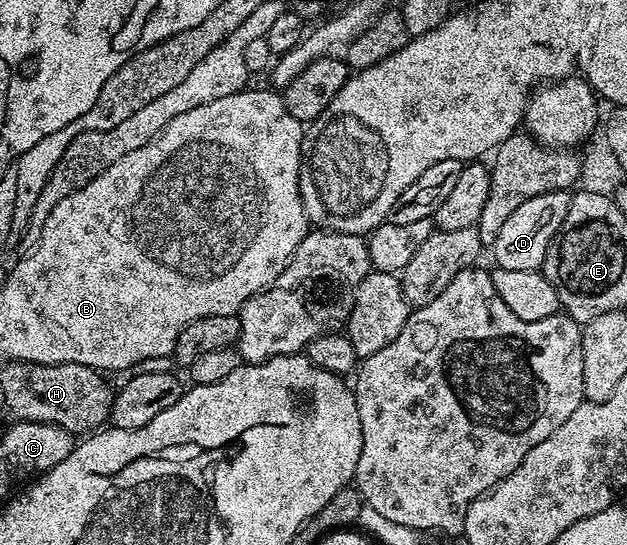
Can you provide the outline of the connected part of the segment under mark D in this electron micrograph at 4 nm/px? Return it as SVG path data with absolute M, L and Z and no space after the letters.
M559 189L553 193L543 193L534 199L528 199L502 223L502 231L498 231L498 239L490 247L495 264L506 271L537 271L543 266L548 248L560 234L564 226L566 211L570 211L573 194Z

